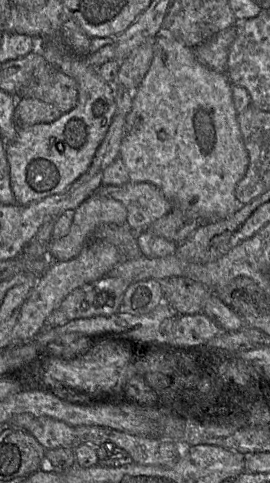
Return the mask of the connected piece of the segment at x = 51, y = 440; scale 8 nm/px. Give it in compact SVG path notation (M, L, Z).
M46 416L33 418L29 433L46 450L60 447L74 449L79 443L74 427Z

